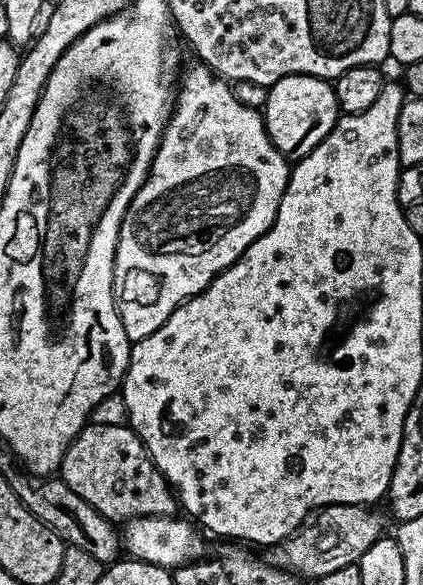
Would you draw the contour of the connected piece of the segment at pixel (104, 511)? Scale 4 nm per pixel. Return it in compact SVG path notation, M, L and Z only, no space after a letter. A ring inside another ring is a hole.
M87 423L82 433L71 442L64 454L60 479L72 490L76 490L76 494L80 494L80 498L84 498L88 506L92 506L111 522L125 522L134 519L135 516L173 516L180 508L173 488L162 477L133 428L126 424L100 426Z

